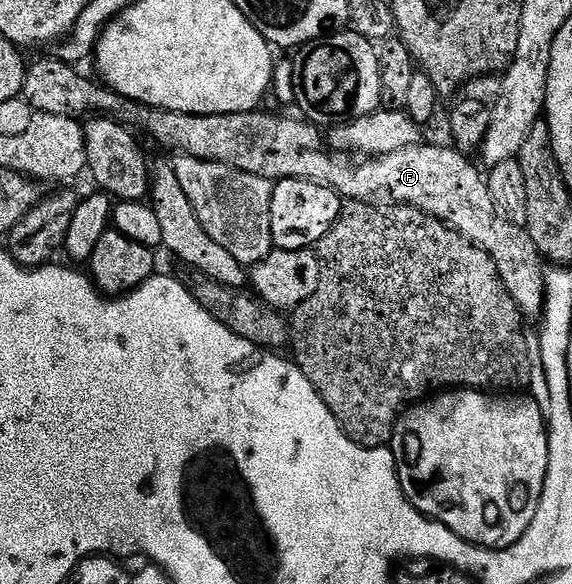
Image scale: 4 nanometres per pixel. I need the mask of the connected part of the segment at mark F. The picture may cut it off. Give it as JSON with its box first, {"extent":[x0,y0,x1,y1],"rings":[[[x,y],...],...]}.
{"extent":[21,56,546,319],"rings":[[[56,56],[42,58],[39,62],[29,63],[24,88],[21,97],[32,104],[32,108],[39,114],[54,116],[109,116],[127,127],[139,126],[152,141],[166,150],[188,158],[200,158],[205,162],[219,162],[225,166],[233,166],[240,172],[255,174],[261,178],[281,180],[283,178],[304,178],[309,182],[324,184],[332,188],[344,200],[369,202],[371,204],[401,204],[415,206],[420,212],[438,218],[445,226],[451,226],[460,236],[476,244],[488,256],[492,256],[492,264],[496,264],[500,280],[504,280],[504,288],[508,288],[508,296],[516,302],[516,308],[522,313],[523,319],[541,319],[545,308],[546,270],[544,259],[538,253],[532,236],[525,226],[518,226],[508,220],[496,208],[496,200],[492,200],[490,183],[487,175],[482,174],[469,162],[467,155],[453,145],[425,146],[419,144],[408,148],[396,148],[396,152],[379,154],[377,156],[351,156],[341,150],[331,149],[319,127],[301,117],[281,118],[278,114],[189,114],[188,112],[172,112],[155,106],[143,106],[140,102],[133,102],[110,89],[105,84],[99,84],[93,77],[81,78],[75,67],[69,62],[62,62]]]}

